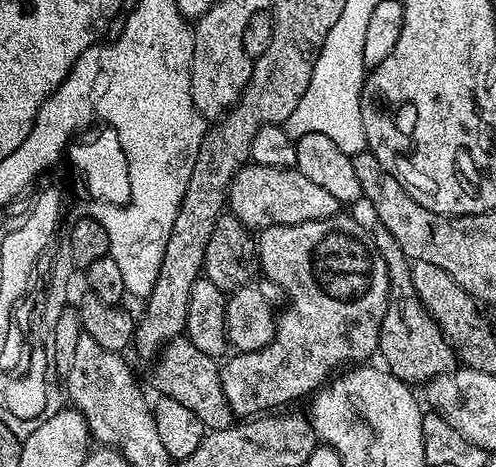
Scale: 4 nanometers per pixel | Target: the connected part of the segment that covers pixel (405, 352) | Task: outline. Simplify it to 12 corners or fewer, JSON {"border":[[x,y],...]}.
{"border":[[382,223],[384,366],[410,385],[457,370],[457,354],[415,293],[411,261]]}

